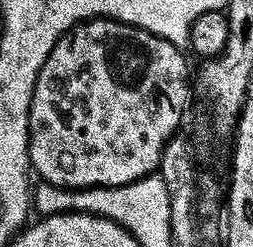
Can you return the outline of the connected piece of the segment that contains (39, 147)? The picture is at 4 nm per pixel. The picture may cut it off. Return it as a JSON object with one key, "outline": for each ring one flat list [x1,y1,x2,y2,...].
{"outline":[[93,18,72,27,52,48,36,80,30,108,30,165,33,173,41,181,51,182,54,186,64,186,68,190,84,190,87,186,123,186,141,178,151,177,159,169,162,149,179,133,178,125,182,122,186,101,189,100,190,94,192,98,192,82,191,79,190,82,186,79,184,55,186,54,181,49,173,46,168,40,142,27,130,26,116,19]]}

